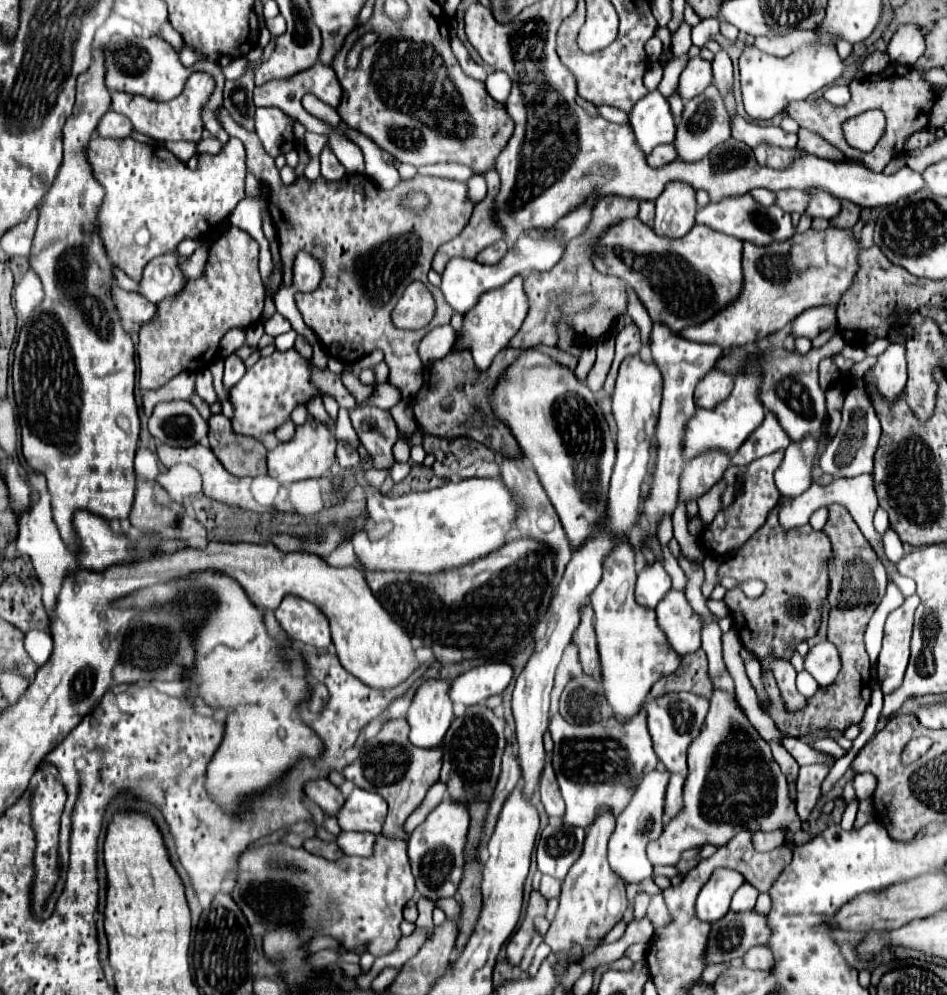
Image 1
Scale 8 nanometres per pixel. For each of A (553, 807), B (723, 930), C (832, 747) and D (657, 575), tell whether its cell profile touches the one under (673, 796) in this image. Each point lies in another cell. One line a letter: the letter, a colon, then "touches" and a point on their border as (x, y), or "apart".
A: apart
B: apart
C: apart
D: apart

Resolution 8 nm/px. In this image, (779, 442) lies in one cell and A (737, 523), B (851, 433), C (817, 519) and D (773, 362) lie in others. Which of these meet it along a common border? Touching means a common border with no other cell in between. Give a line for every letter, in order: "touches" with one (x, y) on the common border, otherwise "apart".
A: touches (765, 455)
B: apart
C: apart
D: touches (780, 423)

